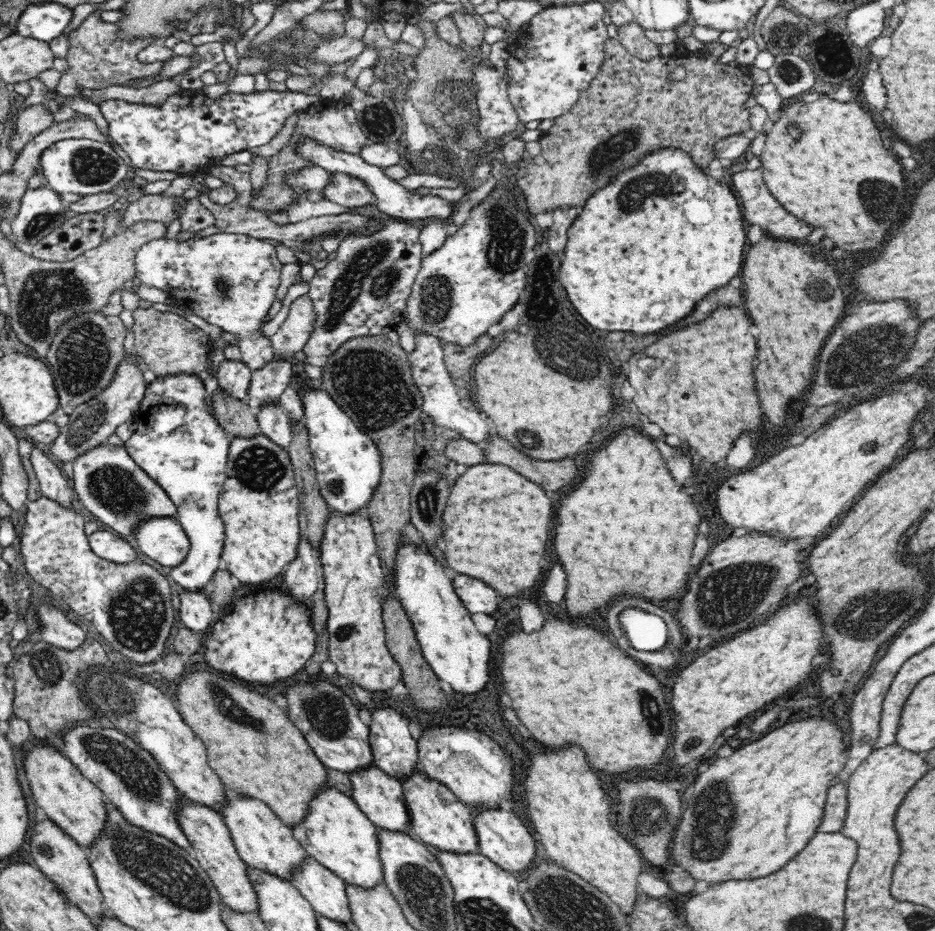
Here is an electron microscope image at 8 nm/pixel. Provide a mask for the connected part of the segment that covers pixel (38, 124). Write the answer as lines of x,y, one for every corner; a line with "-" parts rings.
46,104
30,105
18,111
15,117
14,131
11,134
9,143
12,154
18,154
27,142
30,142
35,136
38,136
43,130
46,130
46,128
50,128
52,126
52,120
54,120
54,117
50,114
50,109
46,107

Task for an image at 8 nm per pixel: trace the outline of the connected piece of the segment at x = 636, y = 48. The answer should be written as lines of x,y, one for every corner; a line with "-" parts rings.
635,20
619,26
617,32
619,41
632,56
647,61
660,54
658,50
659,45
654,44
645,35
645,29
643,29

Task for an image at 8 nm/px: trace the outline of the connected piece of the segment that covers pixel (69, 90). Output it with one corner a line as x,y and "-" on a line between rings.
96,10
89,14
76,28
71,30
68,35
68,52
65,58
69,63
69,71
63,74
59,83
54,90
60,96
76,96
80,87
84,89
101,89
110,85
124,85
126,82
131,82
133,79
141,79
142,77
149,77
158,74
162,70
162,66
168,60
163,62
154,62
145,64
138,59
138,53
144,50
147,46
154,45
159,41
150,37
134,37
130,39
118,39
116,32
118,32
118,24
115,22
106,22
100,18
102,10

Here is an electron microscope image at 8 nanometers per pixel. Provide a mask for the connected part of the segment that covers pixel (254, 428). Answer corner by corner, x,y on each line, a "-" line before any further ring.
220,387
212,395
213,416
220,427
233,437
253,437
261,433
256,412

